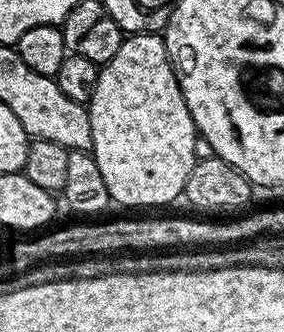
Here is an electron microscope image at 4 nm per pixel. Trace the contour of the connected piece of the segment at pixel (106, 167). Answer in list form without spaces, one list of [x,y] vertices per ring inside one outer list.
[[[133,33],[124,36],[121,51],[117,51],[117,55],[113,55],[113,59],[109,59],[109,63],[99,70],[97,91],[93,91],[89,112],[93,127],[90,152],[116,206],[167,205],[184,196],[187,180],[197,160],[197,130],[159,33]]]

